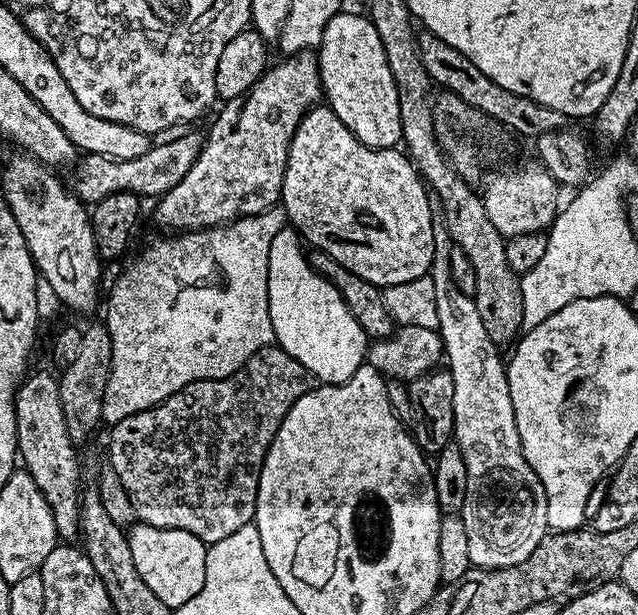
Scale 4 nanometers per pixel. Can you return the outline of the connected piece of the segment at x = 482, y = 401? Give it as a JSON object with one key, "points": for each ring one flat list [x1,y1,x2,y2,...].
{"points":[[435,223,434,260,428,274,436,286,436,331,442,337,444,360,454,383,452,440,457,444,460,454,464,454,464,466,468,470,468,494,464,494,464,506,460,515,468,534,468,558,471,565,475,568,507,568,523,564,528,554,532,554,532,550,536,550,536,546,540,546,540,542,548,534,548,498,540,478,522,453,520,434,516,430,516,414,512,410,512,394,508,390,504,356,498,353,501,352,499,345,488,338,488,330,484,330,484,321,480,319,480,310,476,310,474,299,464,295,460,286,456,286,450,265,451,251,446,225]]}

